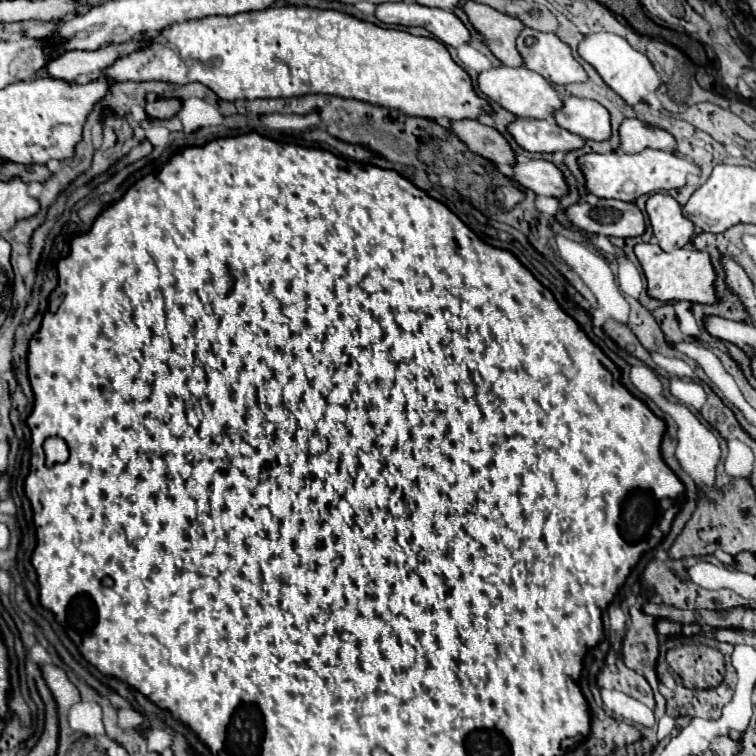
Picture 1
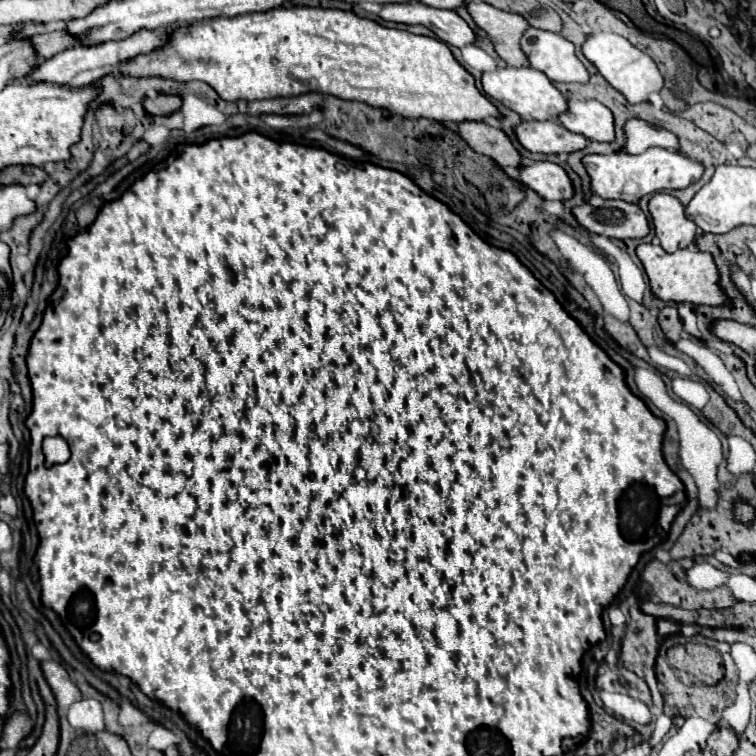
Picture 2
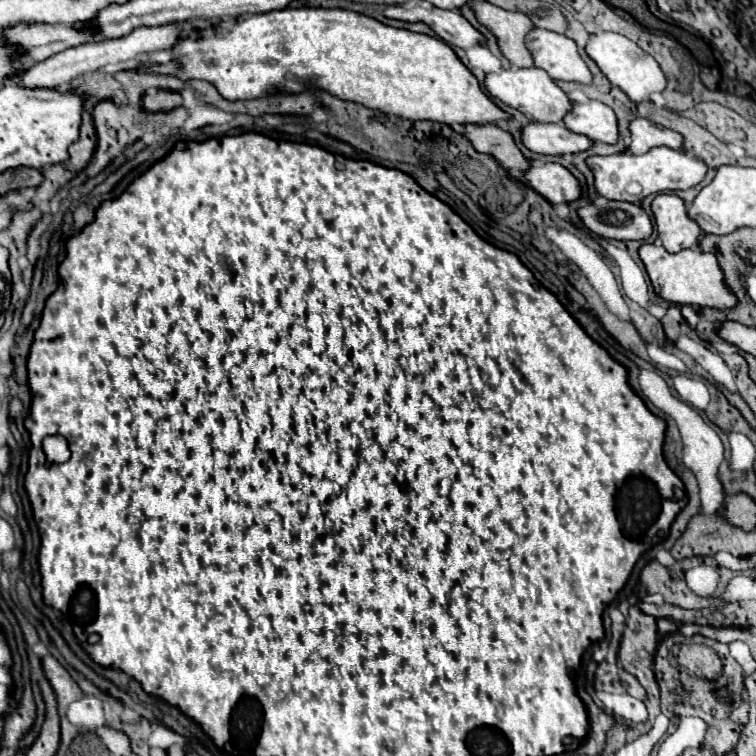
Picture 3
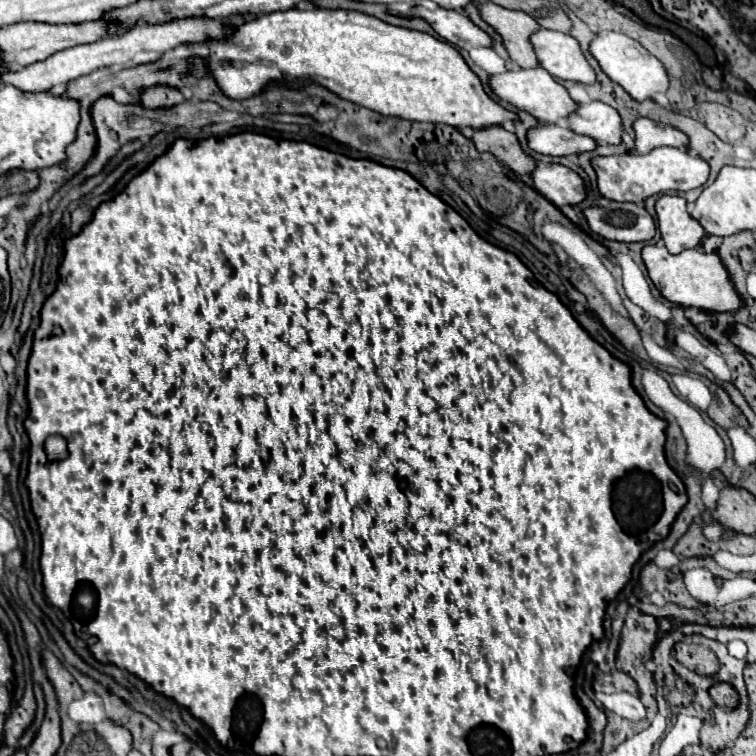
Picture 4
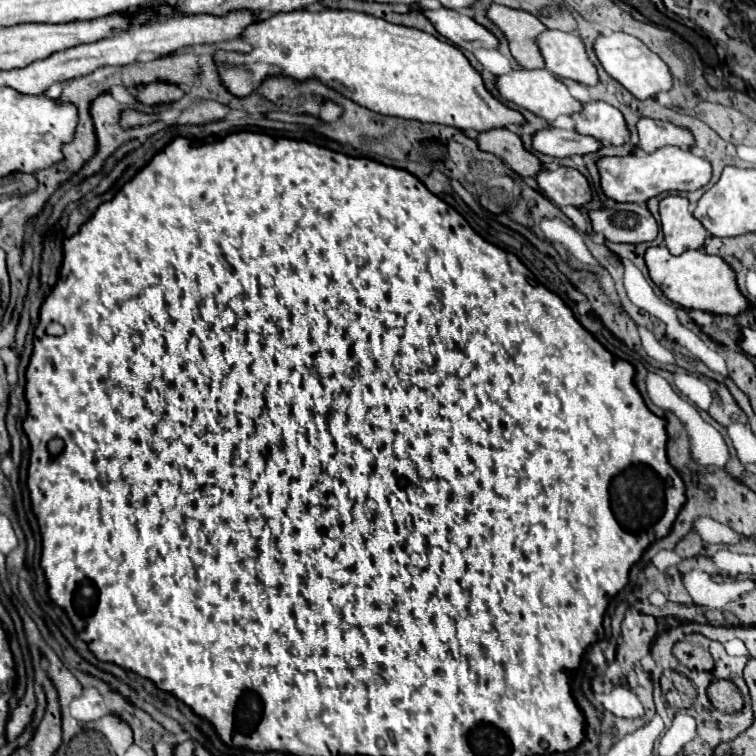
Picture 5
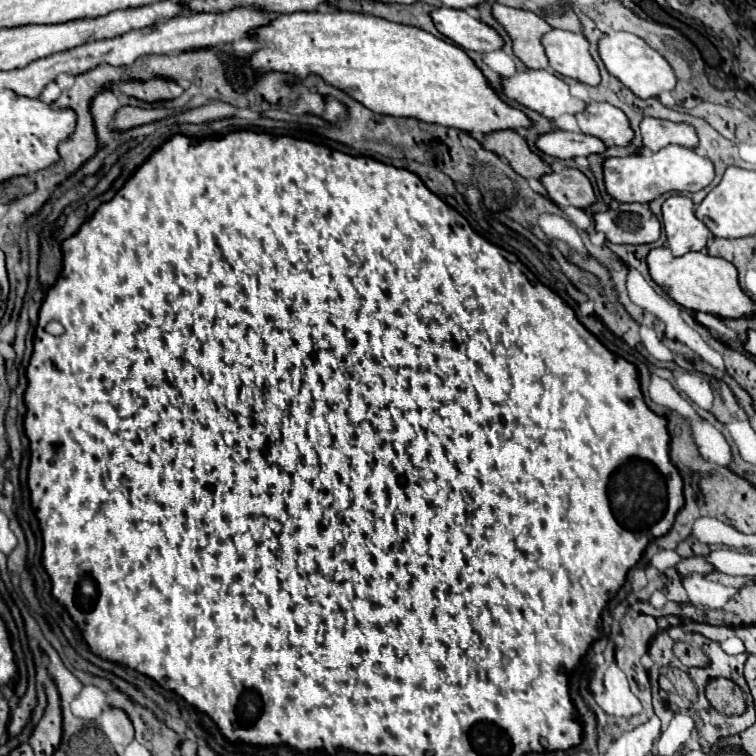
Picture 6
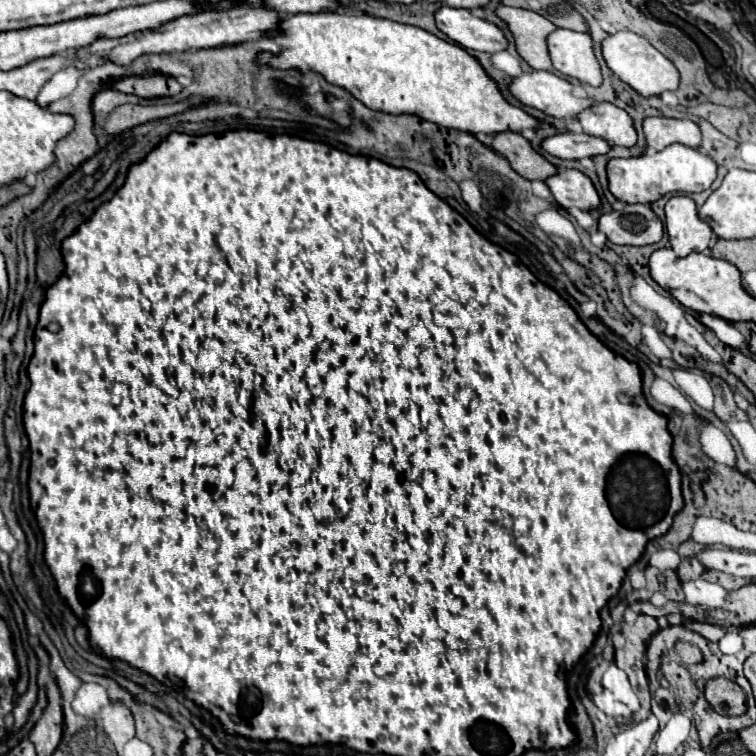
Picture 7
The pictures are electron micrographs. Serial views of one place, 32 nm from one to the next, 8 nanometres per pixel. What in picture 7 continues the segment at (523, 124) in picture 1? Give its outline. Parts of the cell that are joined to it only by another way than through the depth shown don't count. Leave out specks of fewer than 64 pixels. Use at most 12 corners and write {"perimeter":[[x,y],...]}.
{"perimeter":[[560,132],[542,140],[542,150],[580,160],[610,150],[606,140]]}

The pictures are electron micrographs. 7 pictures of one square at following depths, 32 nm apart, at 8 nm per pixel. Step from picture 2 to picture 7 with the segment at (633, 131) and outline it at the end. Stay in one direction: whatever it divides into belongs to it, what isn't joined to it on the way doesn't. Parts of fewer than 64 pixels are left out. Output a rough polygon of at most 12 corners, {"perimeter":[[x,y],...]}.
{"perimeter":[[644,118],[650,150],[700,146],[690,120]]}

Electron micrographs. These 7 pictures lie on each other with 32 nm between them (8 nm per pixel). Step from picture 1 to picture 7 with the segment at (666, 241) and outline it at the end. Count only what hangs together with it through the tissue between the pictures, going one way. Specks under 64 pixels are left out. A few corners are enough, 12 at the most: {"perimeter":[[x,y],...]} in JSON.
{"perimeter":[[672,196],[664,226],[676,256],[706,252],[712,228],[692,198]]}

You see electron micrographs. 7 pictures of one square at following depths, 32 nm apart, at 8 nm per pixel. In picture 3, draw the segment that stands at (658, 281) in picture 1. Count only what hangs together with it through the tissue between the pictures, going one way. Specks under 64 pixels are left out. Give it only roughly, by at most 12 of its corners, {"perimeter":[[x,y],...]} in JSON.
{"perimeter":[[642,244],[662,300],[732,308],[716,256],[686,248],[670,254]]}

